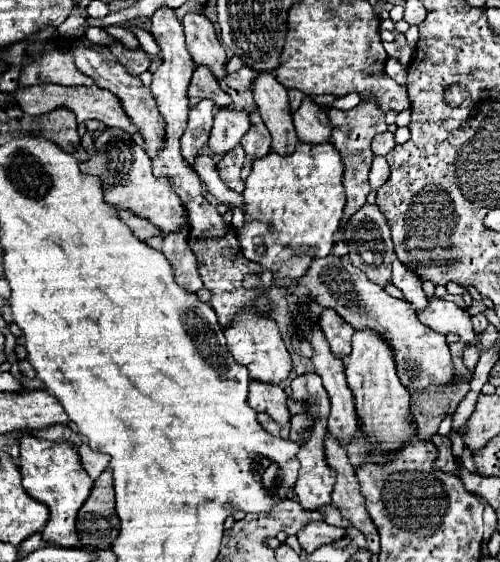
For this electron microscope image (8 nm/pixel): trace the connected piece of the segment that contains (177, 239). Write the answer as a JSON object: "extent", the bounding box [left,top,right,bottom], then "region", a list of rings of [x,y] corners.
{"extent":[162,224,204,292],"region":[[[184,224],[182,230],[164,236],[162,252],[172,262],[180,286],[186,286],[186,290],[192,292],[198,292],[204,286],[198,274],[198,260],[192,256],[192,248],[188,246],[188,224]]]}

